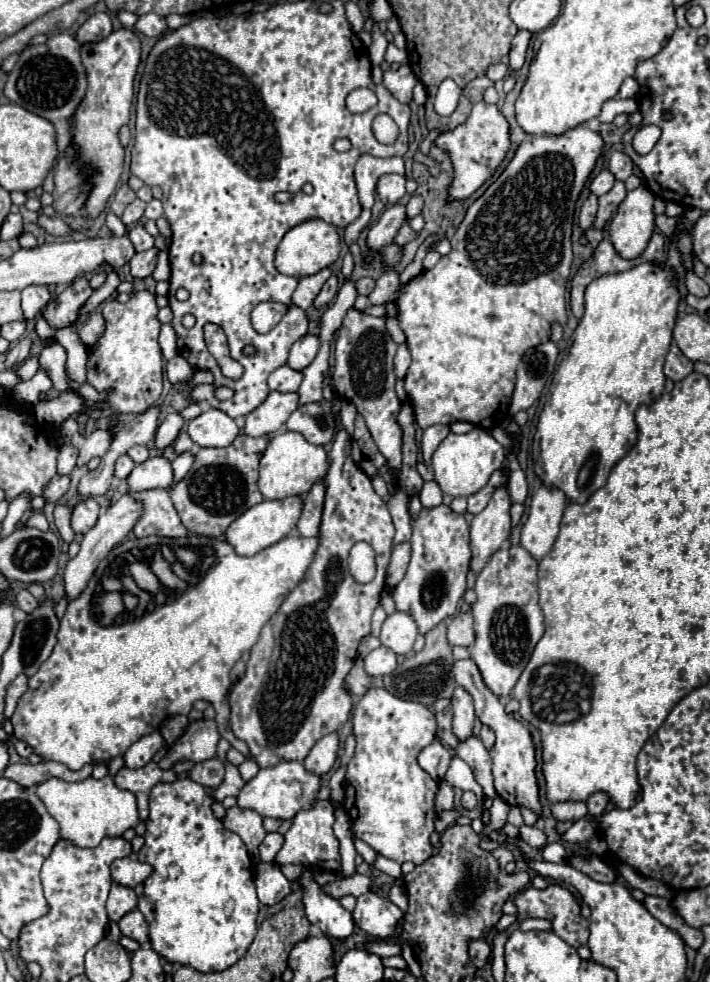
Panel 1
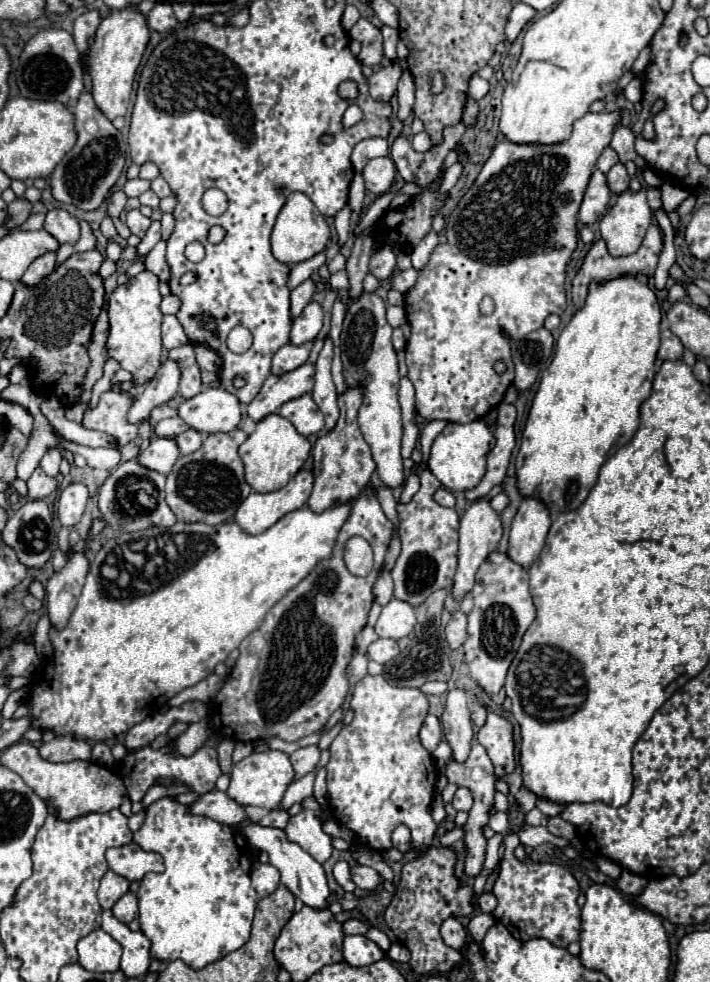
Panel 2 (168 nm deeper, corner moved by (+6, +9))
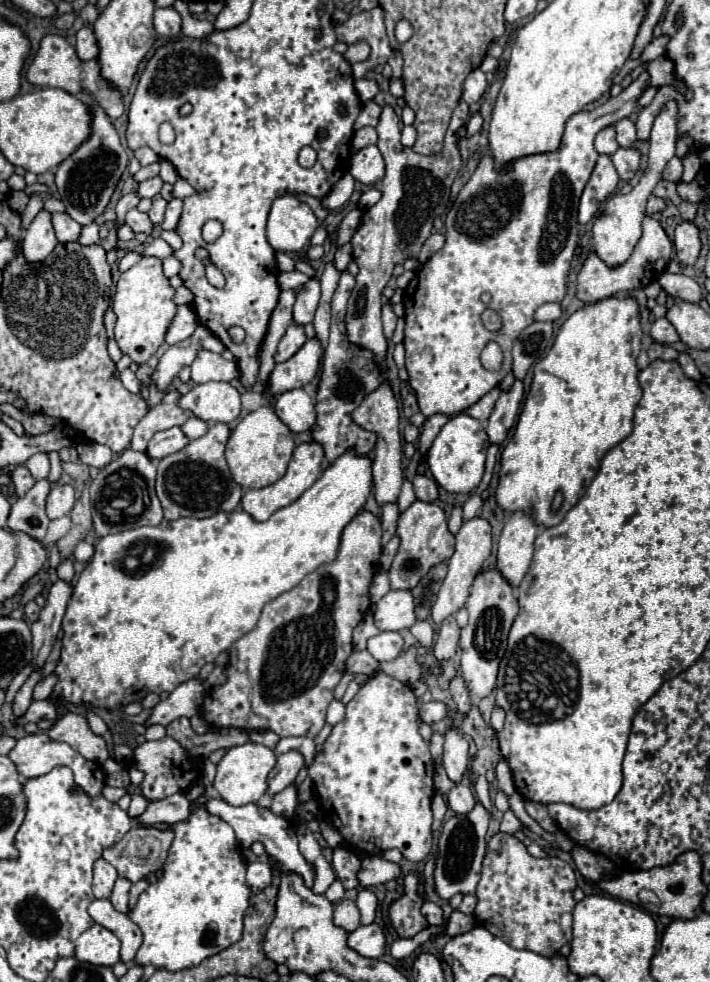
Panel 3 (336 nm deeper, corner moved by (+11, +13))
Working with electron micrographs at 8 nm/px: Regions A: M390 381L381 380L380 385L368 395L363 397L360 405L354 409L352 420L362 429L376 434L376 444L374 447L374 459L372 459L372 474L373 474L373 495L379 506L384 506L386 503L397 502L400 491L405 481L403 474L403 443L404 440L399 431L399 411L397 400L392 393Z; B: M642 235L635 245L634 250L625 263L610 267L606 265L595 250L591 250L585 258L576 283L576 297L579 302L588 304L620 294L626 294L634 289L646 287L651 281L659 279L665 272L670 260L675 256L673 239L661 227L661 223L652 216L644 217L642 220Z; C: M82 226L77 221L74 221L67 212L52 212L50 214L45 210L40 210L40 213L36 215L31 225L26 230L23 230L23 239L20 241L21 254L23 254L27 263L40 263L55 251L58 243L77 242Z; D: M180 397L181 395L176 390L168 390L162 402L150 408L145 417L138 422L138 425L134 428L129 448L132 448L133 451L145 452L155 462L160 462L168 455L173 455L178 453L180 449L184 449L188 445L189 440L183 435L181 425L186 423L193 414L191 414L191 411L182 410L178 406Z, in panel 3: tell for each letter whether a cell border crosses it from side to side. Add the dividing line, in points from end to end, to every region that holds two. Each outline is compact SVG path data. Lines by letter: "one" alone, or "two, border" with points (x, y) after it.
A: one
B: one
C: two, border (51, 214), (51, 225), (55, 238), (59, 242)
D: two, border (180, 427), (171, 426), (164, 430), (158, 430), (149, 439), (145, 451)

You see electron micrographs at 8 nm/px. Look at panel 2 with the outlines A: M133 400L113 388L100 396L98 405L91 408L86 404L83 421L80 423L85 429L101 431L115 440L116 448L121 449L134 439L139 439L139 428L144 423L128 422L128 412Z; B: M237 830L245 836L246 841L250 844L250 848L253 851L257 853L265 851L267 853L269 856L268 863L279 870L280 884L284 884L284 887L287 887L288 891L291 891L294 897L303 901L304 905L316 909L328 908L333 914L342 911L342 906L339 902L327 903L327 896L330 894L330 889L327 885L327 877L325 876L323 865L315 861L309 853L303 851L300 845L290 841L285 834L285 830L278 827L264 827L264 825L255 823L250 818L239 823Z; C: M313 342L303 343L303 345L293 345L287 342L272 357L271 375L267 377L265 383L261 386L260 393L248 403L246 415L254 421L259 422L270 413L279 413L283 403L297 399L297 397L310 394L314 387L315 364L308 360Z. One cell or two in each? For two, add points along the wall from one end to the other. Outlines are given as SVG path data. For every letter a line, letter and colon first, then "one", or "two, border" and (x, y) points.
A: one
B: one
C: two, border (306, 362), (303, 362), (293, 370), (280, 374), (271, 374)

